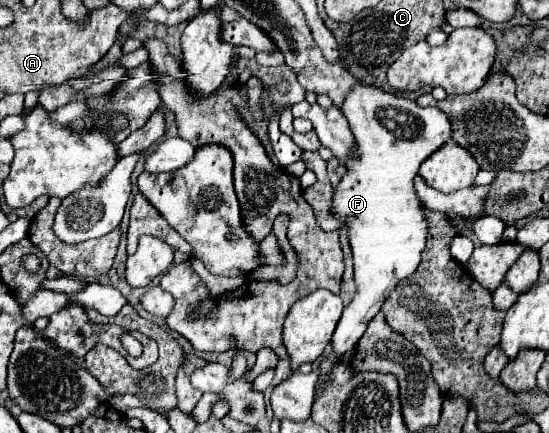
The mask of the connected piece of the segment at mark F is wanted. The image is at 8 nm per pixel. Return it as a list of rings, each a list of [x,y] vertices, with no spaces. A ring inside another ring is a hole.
[[[358,83],[350,95],[346,95],[342,113],[350,123],[350,131],[356,137],[356,157],[348,161],[348,173],[340,179],[334,191],[332,211],[348,227],[350,245],[354,253],[354,281],[358,285],[358,295],[346,305],[338,327],[332,335],[332,351],[320,361],[320,387],[330,383],[330,373],[336,367],[340,355],[354,349],[360,341],[368,319],[372,319],[384,299],[392,289],[406,277],[410,277],[424,251],[428,223],[422,213],[422,203],[412,191],[412,179],[418,173],[420,163],[438,151],[444,143],[452,141],[452,125],[444,111],[436,107],[418,107],[416,101],[396,97],[374,85]],[[388,109],[404,111],[412,115],[418,123],[418,135],[414,139],[396,139],[390,129],[382,123]],[[418,203],[418,215],[414,215],[414,205]]]

